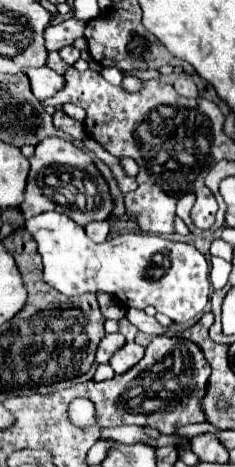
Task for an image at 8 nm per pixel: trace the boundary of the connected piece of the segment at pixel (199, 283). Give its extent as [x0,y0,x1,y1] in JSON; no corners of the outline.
[25,211,211,323]

